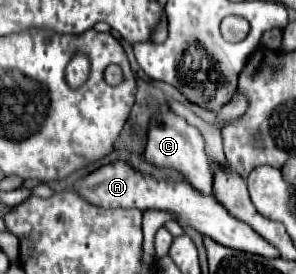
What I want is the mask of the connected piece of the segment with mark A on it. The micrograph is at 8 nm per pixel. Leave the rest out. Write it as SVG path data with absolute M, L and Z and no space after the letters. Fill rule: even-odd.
M114 162L110 166L98 168L96 172L88 174L86 178L82 178L76 184L76 192L80 196L84 196L88 202L92 202L96 206L104 206L104 208L138 208L138 210L154 208L154 210L166 210L166 212L176 214L180 224L194 226L200 234L214 238L222 246L242 250L242 252L248 252L248 254L258 254L258 256L264 256L264 258L278 258L280 256L278 248L272 246L270 242L266 242L260 234L256 234L246 222L230 216L228 210L222 210L222 206L216 202L216 198L212 194L210 196L198 194L184 180L180 180L180 182L156 180L148 174L134 172L124 162Z

